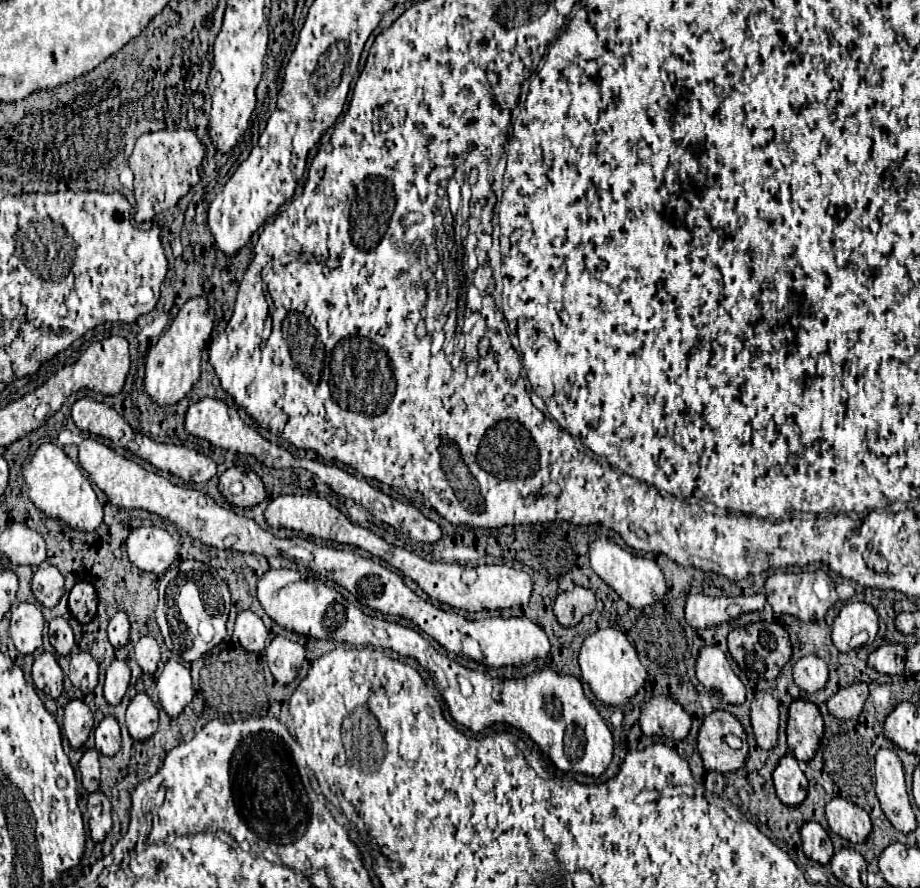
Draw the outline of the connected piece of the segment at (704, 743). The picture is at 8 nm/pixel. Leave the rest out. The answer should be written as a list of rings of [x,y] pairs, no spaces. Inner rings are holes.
[[[714,709],[710,715],[704,717],[704,723],[698,731],[698,753],[702,755],[704,767],[708,771],[730,773],[740,769],[748,755],[748,743],[742,723],[728,711]],[[730,737],[740,741],[742,747],[730,747]]]

